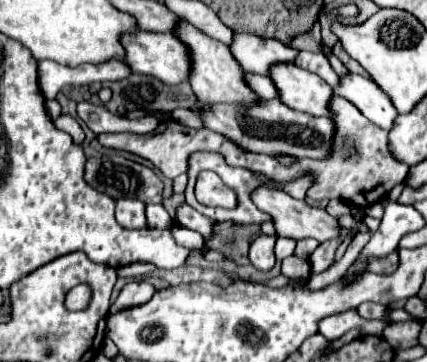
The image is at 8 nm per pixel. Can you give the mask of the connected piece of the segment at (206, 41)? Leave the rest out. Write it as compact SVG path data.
M182 17L178 23L178 31L174 31L174 35L190 47L192 61L190 61L190 79L188 81L198 97L198 103L196 103L198 109L210 107L214 103L240 103L240 105L250 107L256 101L258 95L246 85L246 81L242 77L244 75L242 67L238 65L238 61L232 57L230 49L222 41L210 39L206 33L198 31L198 27L194 27L192 23L188 23Z

